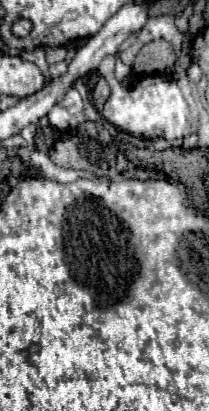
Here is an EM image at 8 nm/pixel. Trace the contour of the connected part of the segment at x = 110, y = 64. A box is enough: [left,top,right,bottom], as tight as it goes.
[98,56,190,140]

